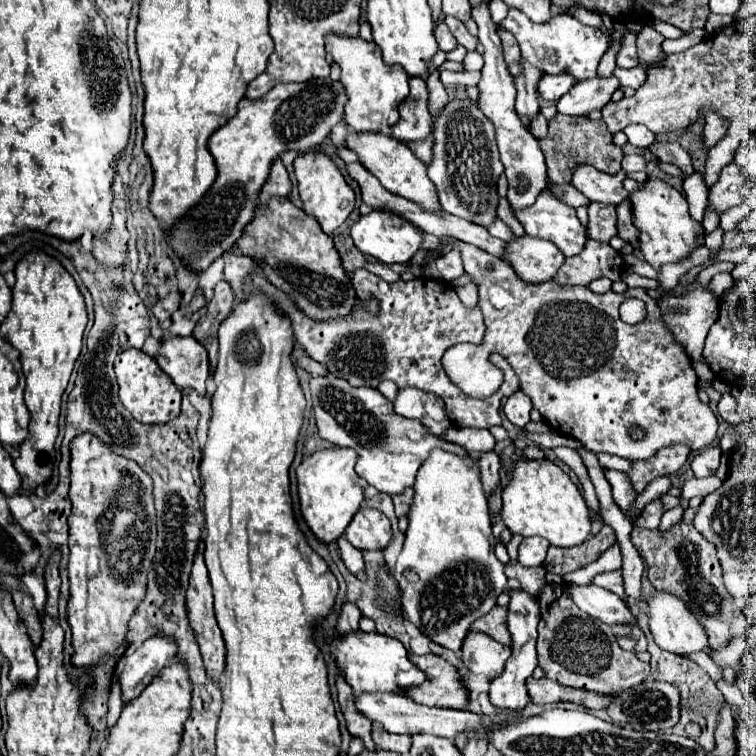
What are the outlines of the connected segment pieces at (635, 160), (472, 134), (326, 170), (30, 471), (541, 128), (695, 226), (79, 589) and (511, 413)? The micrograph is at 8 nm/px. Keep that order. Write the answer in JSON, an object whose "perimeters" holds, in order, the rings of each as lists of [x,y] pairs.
{"perimeters":[[[[630,154],[630,156],[624,156],[624,160],[622,160],[622,170],[626,172],[626,174],[630,174],[630,172],[640,172],[640,170],[644,170],[644,158],[640,156],[640,154]]],[[[452,98],[434,118],[434,156],[428,164],[428,176],[438,186],[438,196],[448,214],[470,220],[480,226],[490,226],[498,216],[496,208],[500,202],[496,182],[504,172],[500,152],[496,144],[496,128],[478,110],[478,100]]],[[[312,148],[300,154],[294,160],[294,172],[298,180],[300,198],[304,202],[304,212],[314,216],[326,234],[332,234],[340,224],[344,224],[344,220],[354,210],[354,190],[348,186],[340,168],[322,148]]],[[[30,250],[16,264],[16,284],[12,288],[12,308],[2,322],[2,332],[10,344],[20,352],[22,370],[26,376],[24,400],[30,410],[30,434],[14,460],[22,476],[22,494],[26,488],[44,484],[54,466],[54,442],[58,436],[60,398],[68,386],[72,368],[82,350],[82,336],[88,324],[86,304],[70,272],[52,256],[42,250]]],[[[538,116],[538,122],[534,122],[530,126],[530,132],[532,132],[532,136],[536,140],[544,140],[546,134],[548,134],[548,122],[546,122],[546,118],[544,116]]],[[[660,178],[646,180],[646,188],[640,192],[630,194],[632,210],[634,210],[634,224],[640,230],[640,250],[644,260],[660,270],[664,264],[684,262],[698,250],[698,236],[704,236],[704,228],[696,222],[688,212],[688,202],[684,196]]],[[[80,434],[78,438],[74,438],[70,442],[70,502],[72,502],[72,514],[68,516],[68,526],[70,526],[70,564],[68,564],[68,572],[70,572],[70,600],[68,600],[68,624],[72,628],[72,648],[74,654],[70,658],[72,666],[76,668],[88,668],[94,666],[96,662],[106,662],[110,660],[118,648],[126,642],[126,634],[128,634],[128,622],[134,616],[138,602],[142,602],[146,598],[146,576],[150,570],[150,564],[154,560],[156,554],[156,508],[154,508],[154,496],[152,496],[152,478],[134,462],[128,460],[124,456],[118,456],[110,450],[110,446],[106,442],[102,442],[96,434]]],[[[518,388],[504,404],[504,414],[506,418],[516,424],[518,428],[524,428],[530,422],[530,410],[532,410],[532,400],[524,394],[522,388]]]]}

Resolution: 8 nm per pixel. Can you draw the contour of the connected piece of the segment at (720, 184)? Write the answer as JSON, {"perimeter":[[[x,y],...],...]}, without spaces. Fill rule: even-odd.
{"perimeter":[[[732,162],[722,168],[718,182],[710,188],[708,204],[714,206],[714,210],[718,210],[718,214],[722,214],[724,210],[728,210],[732,206],[744,204],[750,196],[750,190],[752,190],[752,182],[744,176],[740,166],[736,162]]]}

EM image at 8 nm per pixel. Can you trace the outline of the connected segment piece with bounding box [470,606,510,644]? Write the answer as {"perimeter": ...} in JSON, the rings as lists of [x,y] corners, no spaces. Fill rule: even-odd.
{"perimeter":[[[494,606],[488,614],[478,618],[470,630],[482,630],[502,644],[510,644],[510,634],[506,634],[506,606]]]}

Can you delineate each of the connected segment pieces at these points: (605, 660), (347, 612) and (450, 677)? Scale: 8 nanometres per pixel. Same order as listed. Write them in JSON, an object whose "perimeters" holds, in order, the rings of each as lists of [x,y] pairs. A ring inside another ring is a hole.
{"perimeters":[[[[544,584],[538,594],[540,624],[538,624],[538,666],[546,678],[564,686],[586,688],[602,694],[620,694],[650,674],[650,664],[638,660],[638,652],[646,650],[646,638],[638,626],[606,626],[584,614],[570,598],[570,584]],[[618,638],[634,638],[634,652],[620,648]]],[[[346,602],[342,606],[342,612],[340,612],[340,618],[338,618],[338,634],[352,634],[352,632],[358,632],[358,622],[360,622],[362,614],[360,610],[352,604],[352,602]]],[[[410,654],[410,660],[418,664],[418,668],[424,670],[428,678],[426,682],[422,682],[422,686],[406,690],[406,696],[426,706],[450,706],[450,708],[470,706],[472,702],[470,690],[464,686],[462,674],[454,664],[436,654],[426,654],[426,656]]]]}

